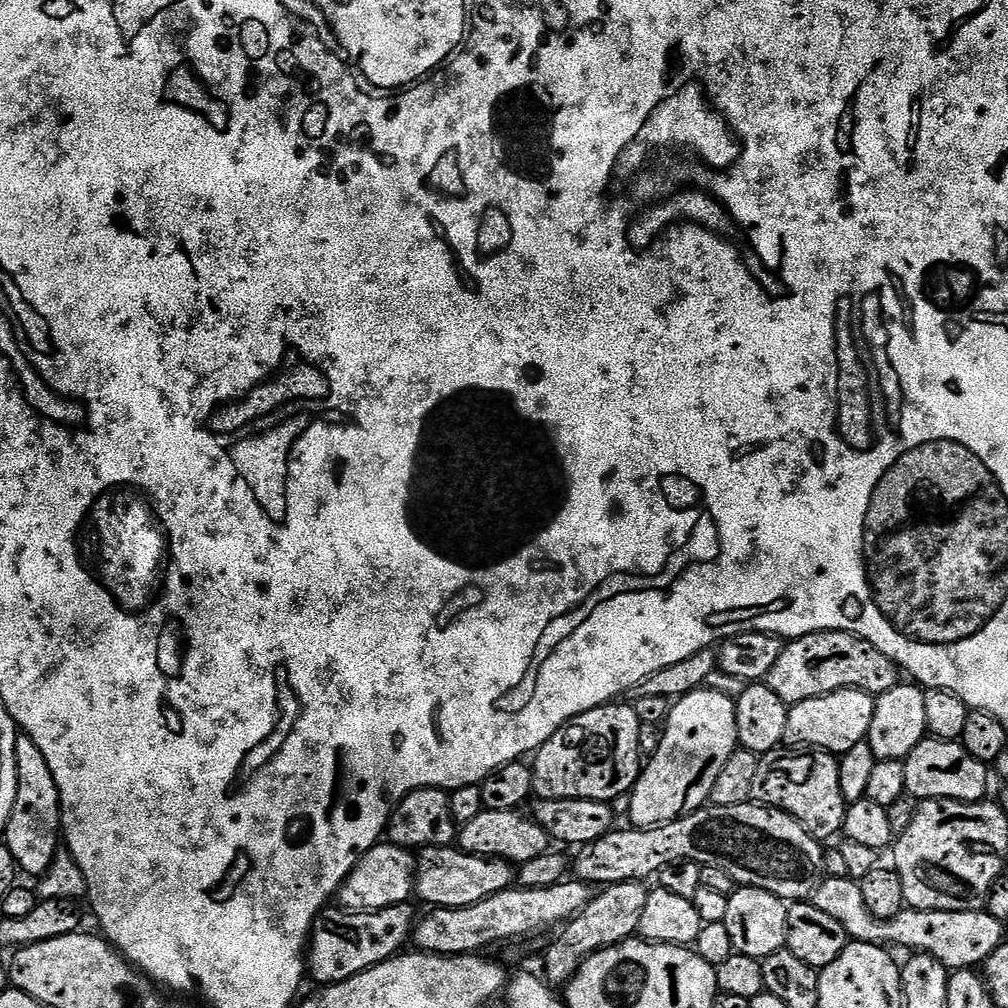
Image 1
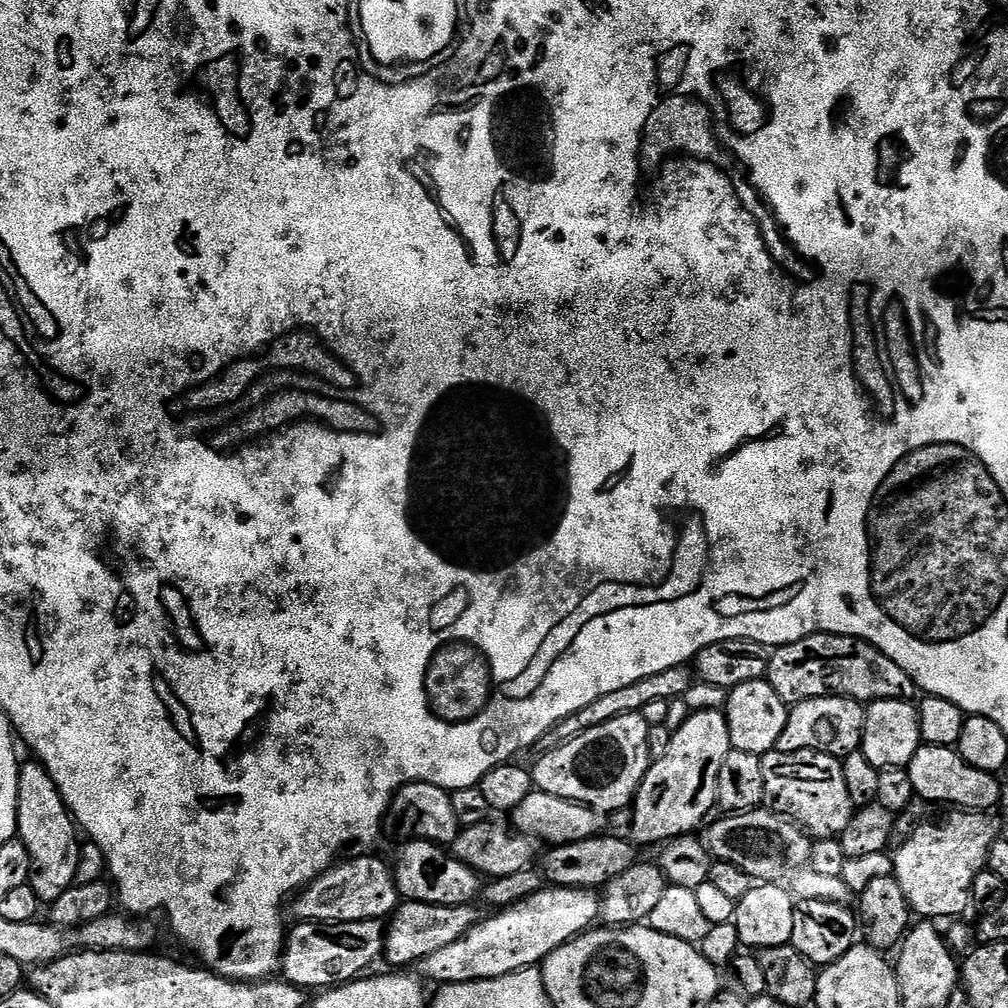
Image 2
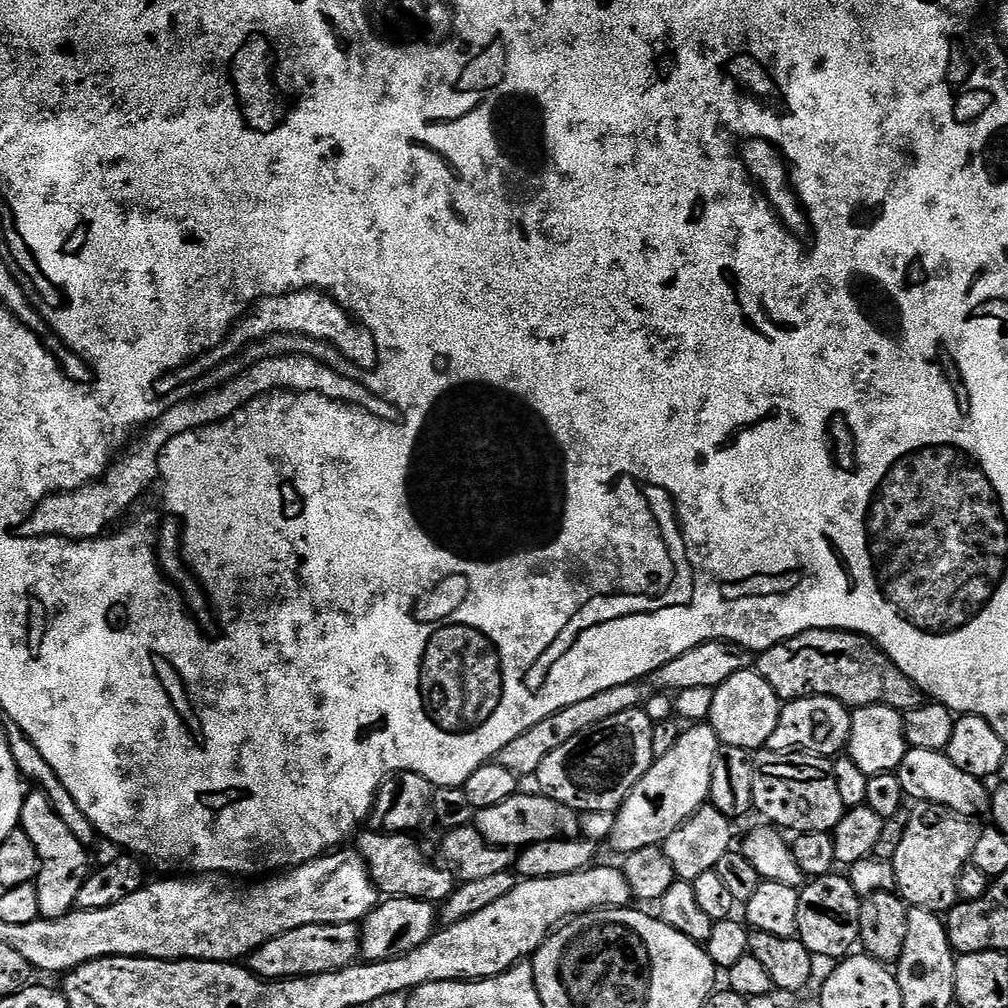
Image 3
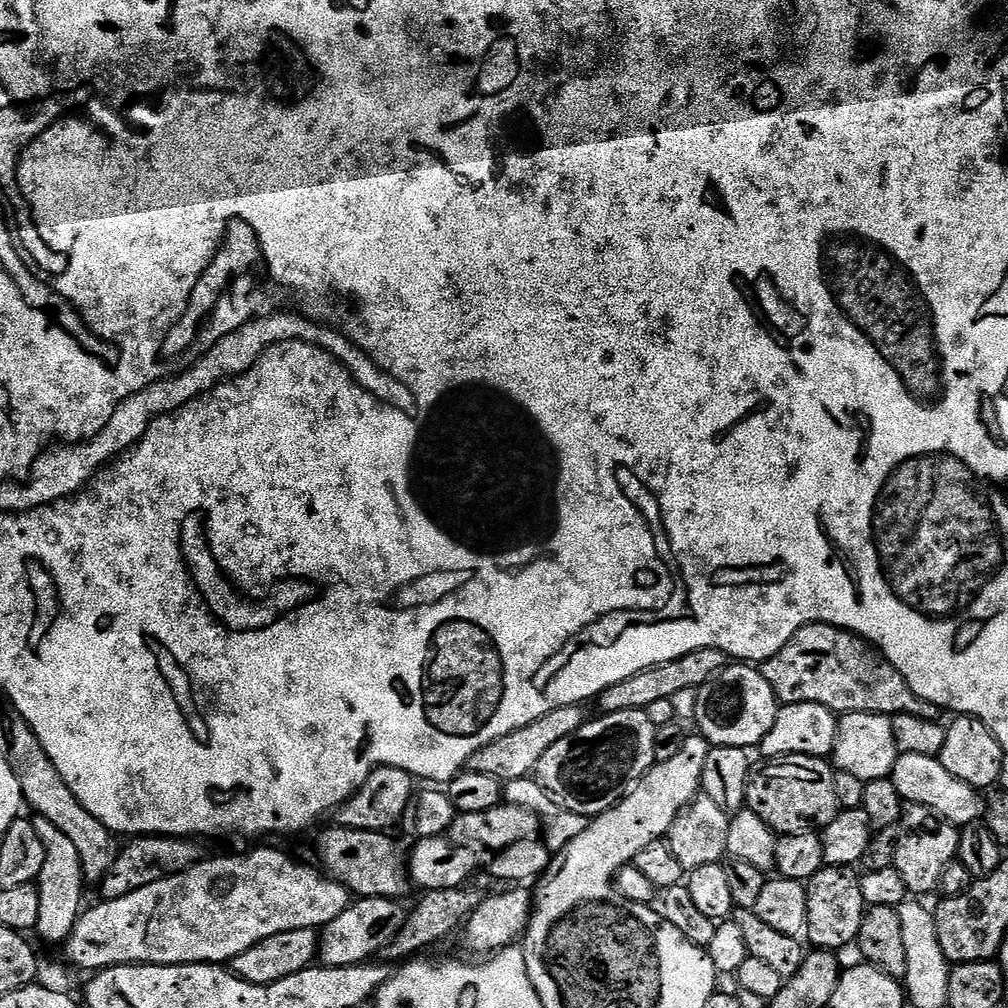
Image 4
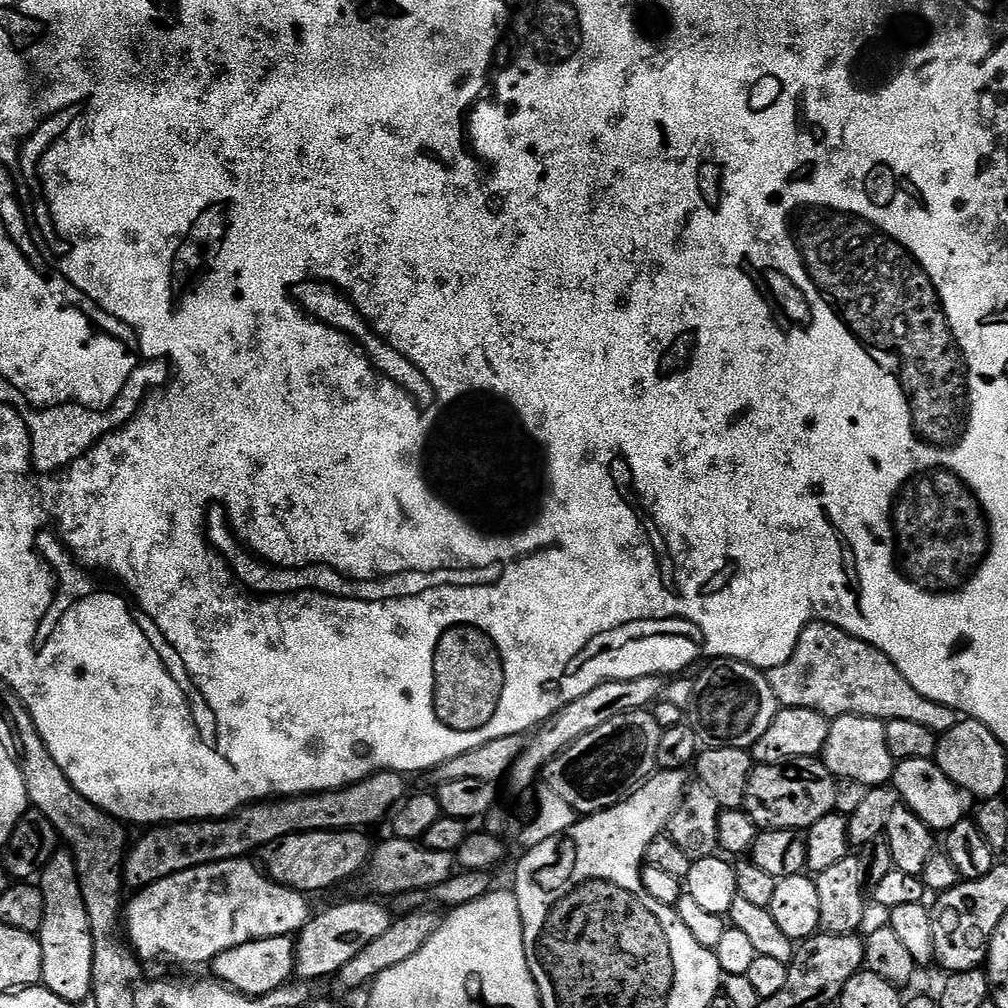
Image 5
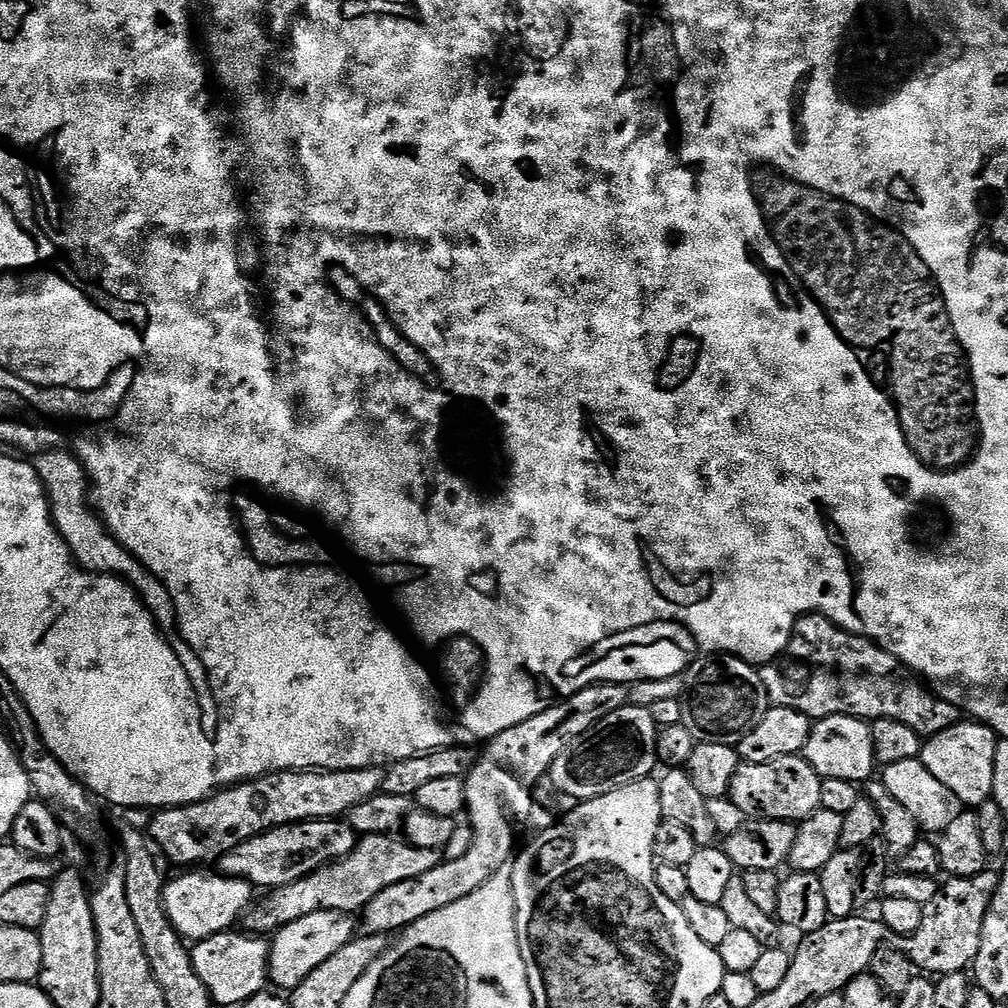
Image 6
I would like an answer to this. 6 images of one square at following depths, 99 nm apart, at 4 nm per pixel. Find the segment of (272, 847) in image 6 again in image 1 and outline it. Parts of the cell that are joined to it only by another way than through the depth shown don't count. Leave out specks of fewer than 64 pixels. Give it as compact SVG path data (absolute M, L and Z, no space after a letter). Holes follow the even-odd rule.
M456 846L419 849L414 892L432 908L474 906L482 902L482 898L498 894L513 884L514 868L507 860L487 860L485 856L462 852Z

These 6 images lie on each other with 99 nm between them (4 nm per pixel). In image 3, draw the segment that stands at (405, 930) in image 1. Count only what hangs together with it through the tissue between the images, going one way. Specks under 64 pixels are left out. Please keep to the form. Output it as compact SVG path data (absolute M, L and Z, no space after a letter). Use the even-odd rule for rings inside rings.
M319 924L318 926L298 926L298 930L290 930L286 934L278 934L278 938L270 938L262 946L258 946L246 958L249 972L262 980L291 980L293 976L313 976L326 974L334 970L349 968L357 963L360 953L360 929L354 924Z

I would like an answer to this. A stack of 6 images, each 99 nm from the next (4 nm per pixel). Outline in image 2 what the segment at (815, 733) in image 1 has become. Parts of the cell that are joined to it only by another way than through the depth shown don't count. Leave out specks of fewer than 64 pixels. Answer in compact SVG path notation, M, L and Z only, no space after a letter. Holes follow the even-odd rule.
M819 696L793 704L788 709L786 730L778 738L777 752L825 752L837 758L857 751L864 737L865 705L859 700L848 700L844 696Z

